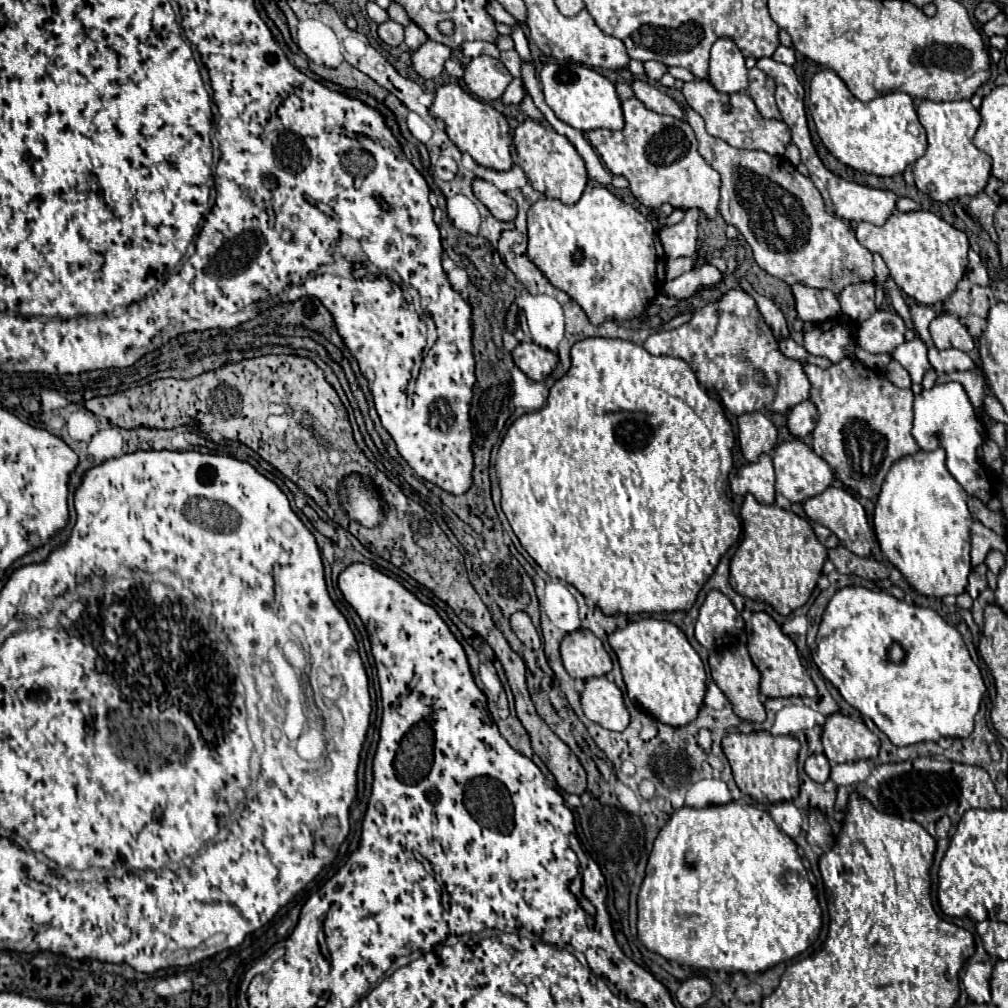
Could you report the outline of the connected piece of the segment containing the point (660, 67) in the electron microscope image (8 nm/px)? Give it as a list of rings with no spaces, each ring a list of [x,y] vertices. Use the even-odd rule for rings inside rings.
[[[645,62],[643,64],[645,66],[645,74],[647,74],[647,78],[651,78],[651,80],[661,80],[661,76],[667,72],[667,66],[665,64],[661,64],[661,62]]]

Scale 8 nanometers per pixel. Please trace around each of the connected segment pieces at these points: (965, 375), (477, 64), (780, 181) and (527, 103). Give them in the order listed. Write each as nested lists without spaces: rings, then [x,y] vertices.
[[[951,372],[951,374],[941,374],[936,382],[937,384],[945,384],[951,380],[961,382],[965,392],[971,398],[971,404],[975,408],[981,408],[983,396],[985,396],[985,380],[979,374],[975,374],[975,372]]]
[[[477,56],[467,64],[463,80],[477,98],[497,100],[503,96],[513,76],[501,64],[501,60],[491,58],[491,56]]]
[[[689,108],[689,110],[685,110],[685,114],[687,114],[685,118],[687,118],[689,126],[693,128],[693,132],[697,136],[699,154],[711,168],[715,168],[721,174],[719,214],[723,216],[723,220],[727,224],[733,224],[743,234],[743,238],[747,240],[747,244],[753,250],[755,262],[765,272],[787,282],[789,286],[805,284],[809,288],[817,288],[817,290],[831,290],[837,298],[839,298],[839,290],[843,290],[843,286],[849,286],[855,282],[877,284],[871,252],[857,242],[855,230],[851,228],[849,222],[827,212],[819,190],[813,186],[813,182],[807,176],[799,174],[797,168],[789,160],[785,160],[783,156],[769,156],[761,150],[733,148],[725,140],[707,134],[705,122],[699,114],[695,114],[695,110]]]
[[[527,94],[525,98],[523,98],[523,102],[521,102],[521,112],[525,114],[525,116],[529,116],[529,118],[533,118],[533,120],[537,120],[537,122],[541,122],[543,126],[549,126],[549,122],[543,118],[543,114],[537,110],[537,106],[533,104],[533,100],[531,100],[531,96]]]

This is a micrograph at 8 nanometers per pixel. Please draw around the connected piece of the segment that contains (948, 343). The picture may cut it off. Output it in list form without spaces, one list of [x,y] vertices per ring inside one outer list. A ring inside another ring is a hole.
[[[939,314],[931,322],[929,332],[931,332],[931,338],[933,338],[933,342],[939,350],[957,348],[957,350],[963,350],[963,352],[971,352],[975,348],[973,338],[969,336],[967,328],[953,314]]]

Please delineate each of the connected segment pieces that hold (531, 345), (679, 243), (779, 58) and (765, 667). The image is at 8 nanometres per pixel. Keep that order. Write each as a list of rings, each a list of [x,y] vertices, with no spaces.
[[[521,342],[515,350],[513,350],[513,362],[515,366],[527,374],[531,380],[541,382],[545,380],[553,368],[559,364],[559,358],[555,352],[543,350],[541,346],[537,346],[535,342]]]
[[[689,208],[685,212],[685,218],[679,224],[659,230],[659,238],[661,238],[661,244],[665,248],[667,258],[695,256],[695,248],[697,248],[697,218],[699,218],[699,210]]]
[[[779,46],[775,52],[773,52],[773,56],[771,56],[775,62],[783,62],[783,64],[793,64],[795,62],[795,52],[793,52],[793,48],[787,48],[787,46]]]
[[[765,612],[751,616],[747,624],[747,648],[753,664],[761,672],[761,694],[767,698],[787,698],[787,696],[817,696],[817,688],[809,674],[805,672],[795,642],[783,634],[781,626]]]

